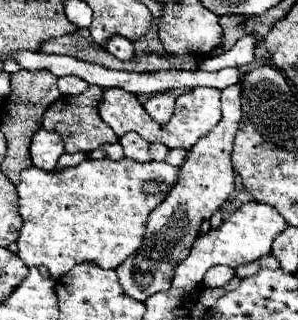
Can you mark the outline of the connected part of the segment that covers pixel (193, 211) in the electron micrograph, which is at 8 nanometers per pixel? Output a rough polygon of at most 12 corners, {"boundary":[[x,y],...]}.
{"boundary":[[240,84],[190,148],[144,246],[116,268],[130,298],[170,288],[200,224],[234,192]]}

